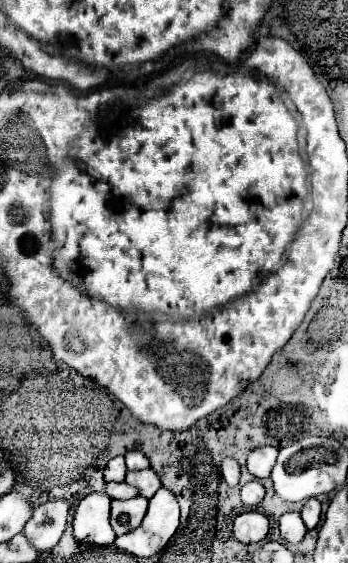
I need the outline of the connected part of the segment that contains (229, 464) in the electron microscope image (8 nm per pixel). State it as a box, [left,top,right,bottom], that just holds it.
[220,458,240,486]

